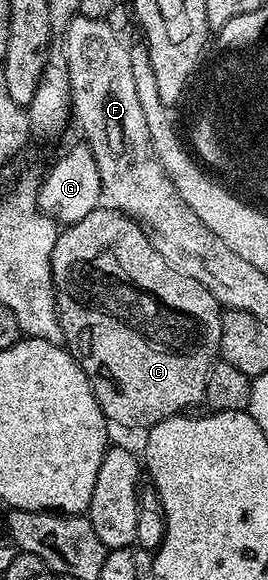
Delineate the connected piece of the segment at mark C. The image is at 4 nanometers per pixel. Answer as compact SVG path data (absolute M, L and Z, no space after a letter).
M101 205L96 211L87 213L83 221L68 224L58 234L55 241L55 249L51 253L51 273L53 274L53 287L57 291L57 316L59 325L63 329L64 346L77 364L85 370L85 375L90 385L93 386L93 392L101 406L101 412L110 424L118 423L121 427L148 429L154 427L159 421L170 419L172 415L182 414L189 409L185 407L193 407L197 402L200 404L204 400L209 372L213 370L214 363L219 359L223 308L207 288L199 285L199 281L179 273L161 256L154 240L147 234L146 228L142 227L136 219L129 218L122 211L114 211L108 205Z

